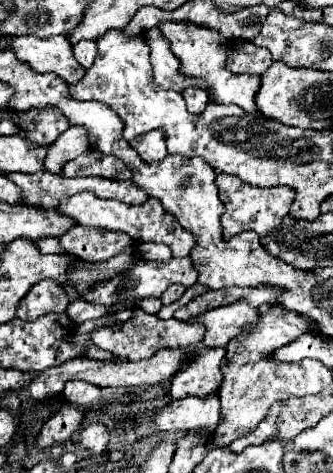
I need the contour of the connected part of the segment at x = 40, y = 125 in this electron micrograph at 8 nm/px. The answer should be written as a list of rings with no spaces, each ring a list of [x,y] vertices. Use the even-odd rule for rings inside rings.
[[[29,109],[23,113],[21,129],[27,131],[27,139],[39,147],[49,147],[61,133],[69,129],[67,119],[55,109]]]

